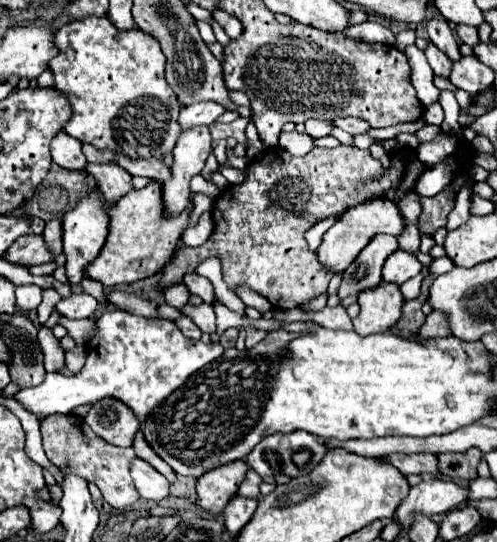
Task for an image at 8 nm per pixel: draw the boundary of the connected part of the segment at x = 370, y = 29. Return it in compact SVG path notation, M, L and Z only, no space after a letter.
M363 22L359 26L349 28L349 32L345 32L351 38L357 38L361 42L381 42L381 44L395 44L395 34L393 30L389 30L383 24L377 22Z

